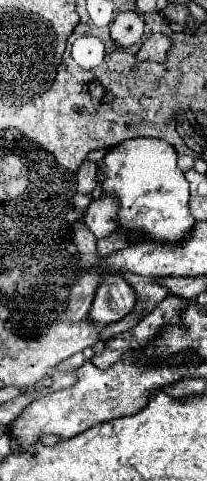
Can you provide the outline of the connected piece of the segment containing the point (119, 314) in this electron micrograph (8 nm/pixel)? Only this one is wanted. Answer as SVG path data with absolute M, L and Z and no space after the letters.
M108 276L98 284L86 320L104 326L124 318L128 312L132 312L134 304L136 304L136 296L134 290L126 284L126 280L122 276Z

